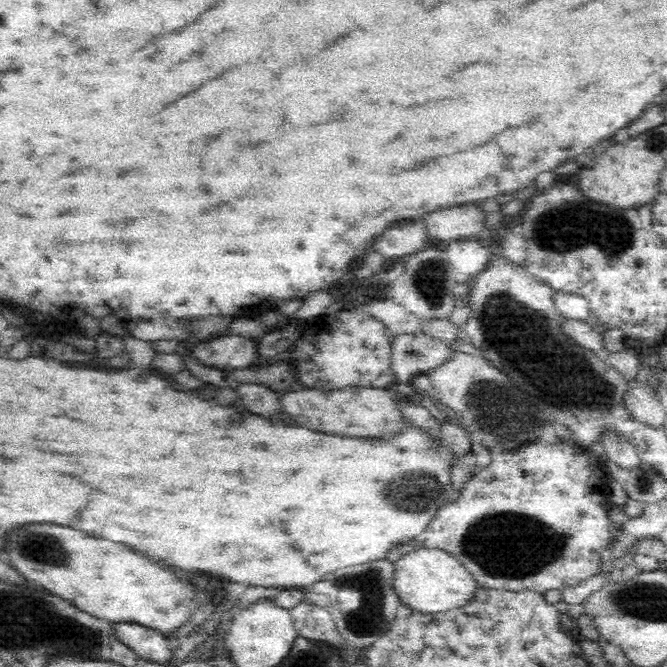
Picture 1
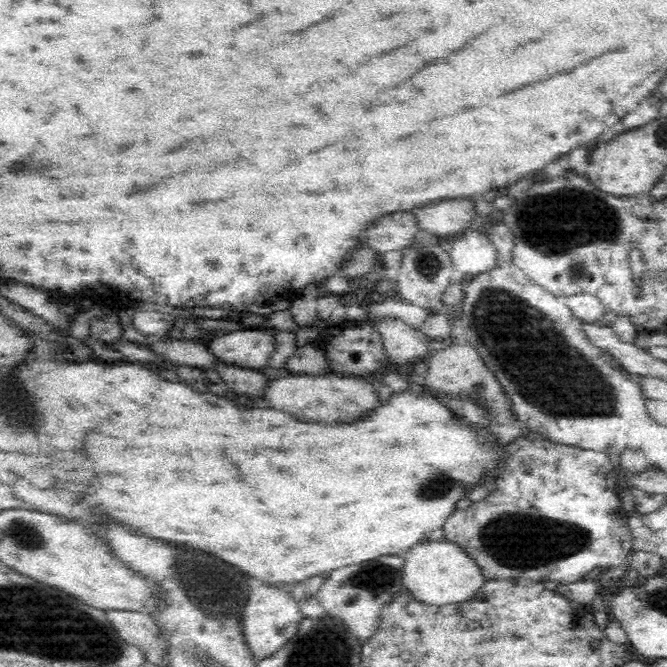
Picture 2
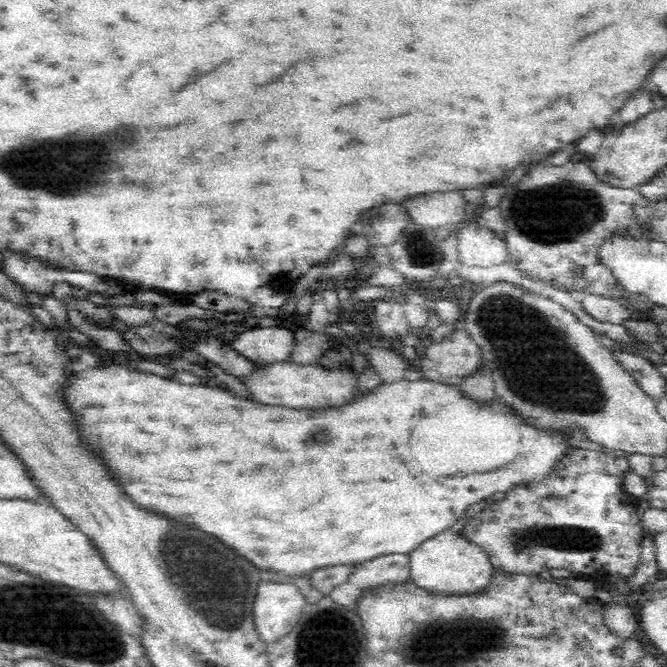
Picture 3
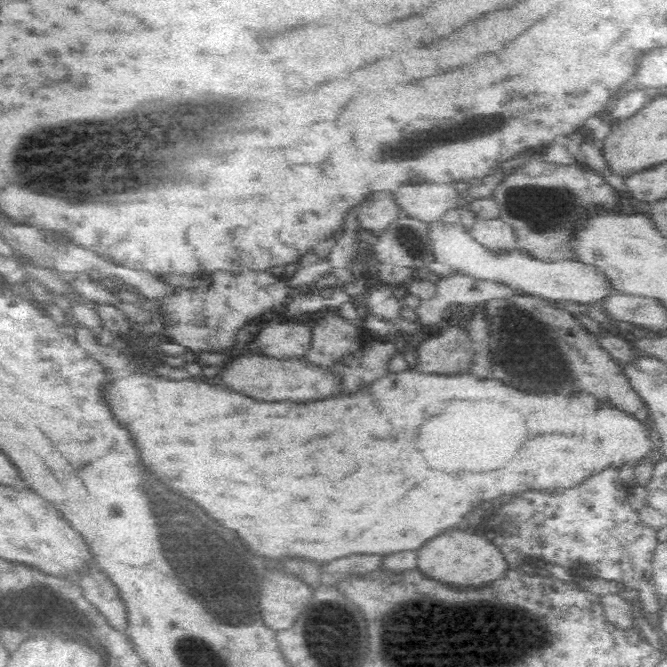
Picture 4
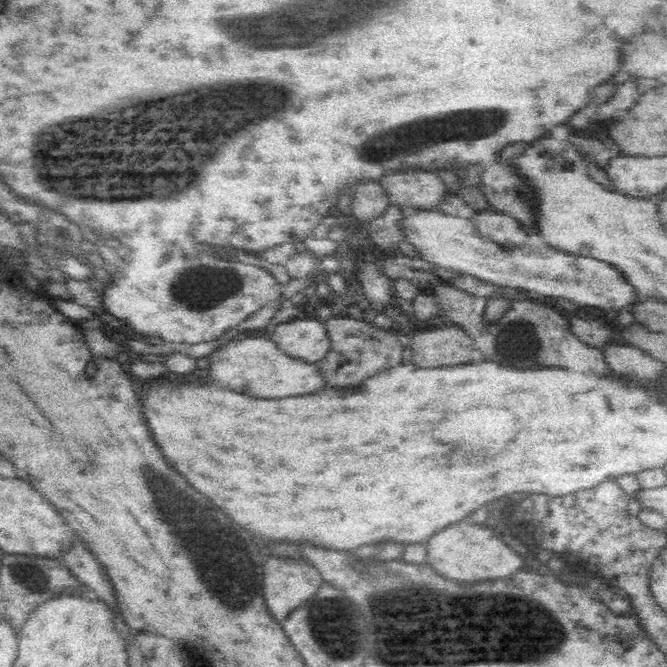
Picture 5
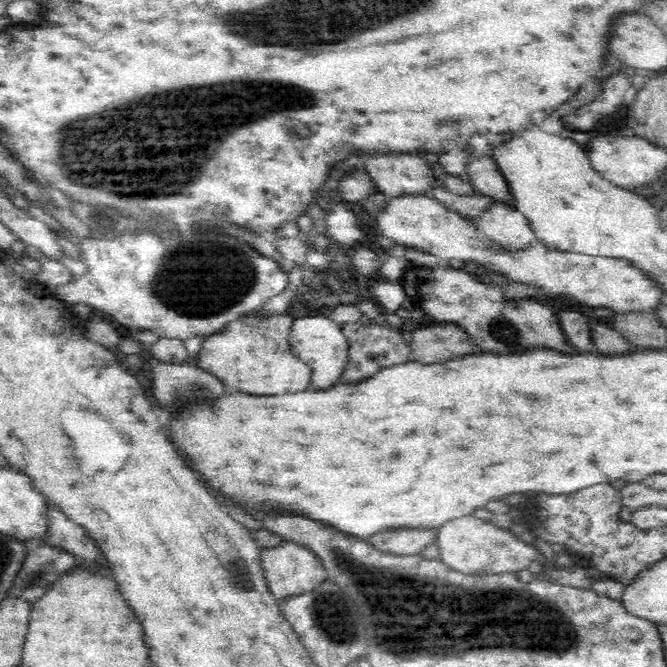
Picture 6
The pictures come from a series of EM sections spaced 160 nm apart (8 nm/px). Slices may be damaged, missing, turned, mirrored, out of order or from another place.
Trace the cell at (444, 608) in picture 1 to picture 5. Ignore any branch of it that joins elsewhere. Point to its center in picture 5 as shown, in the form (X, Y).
(464, 552)

